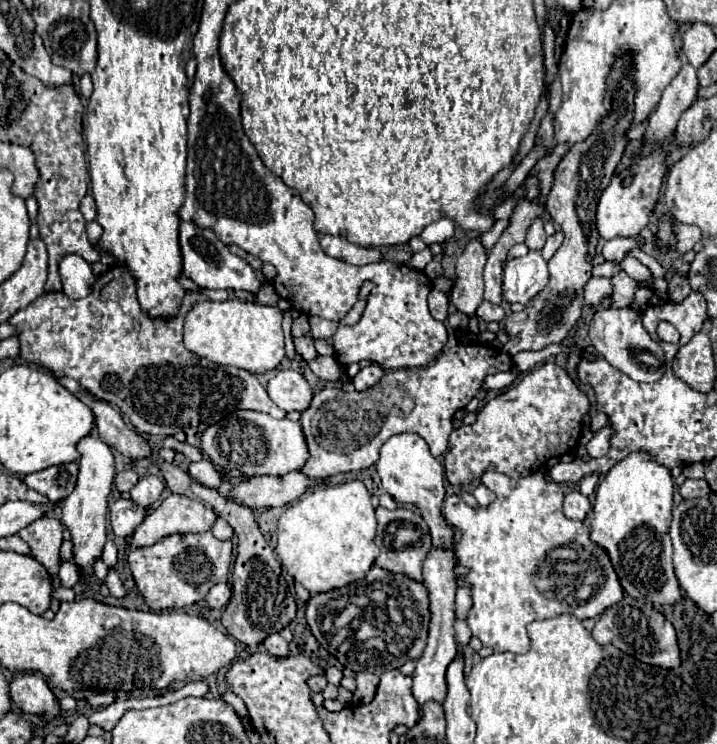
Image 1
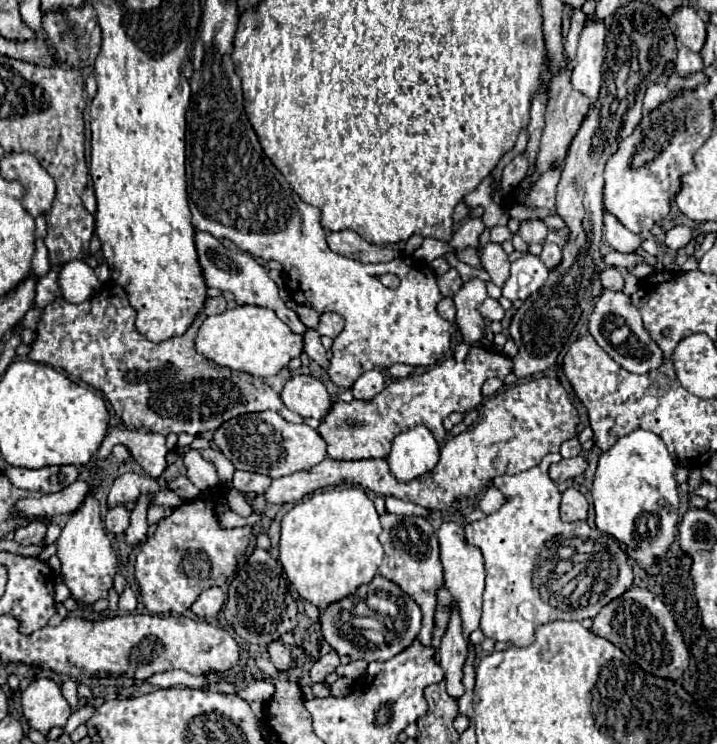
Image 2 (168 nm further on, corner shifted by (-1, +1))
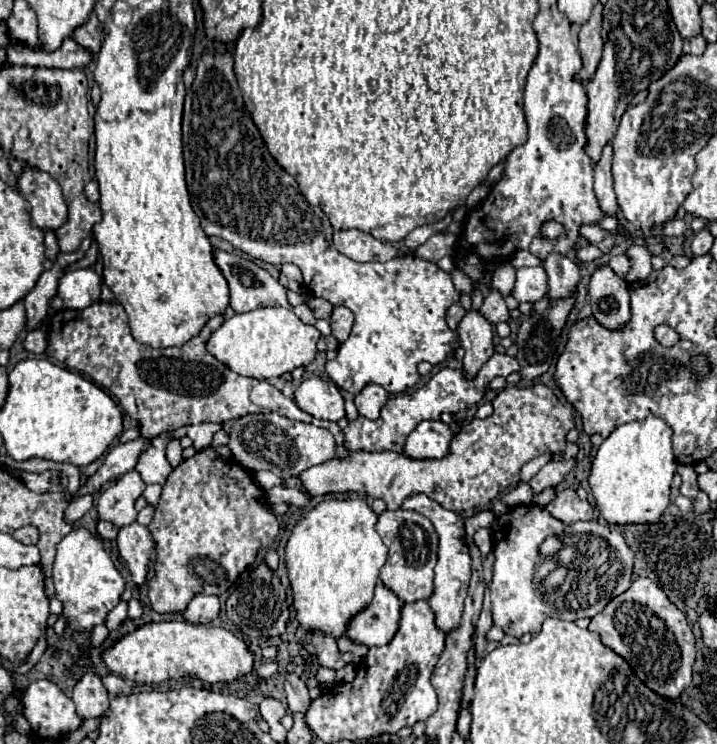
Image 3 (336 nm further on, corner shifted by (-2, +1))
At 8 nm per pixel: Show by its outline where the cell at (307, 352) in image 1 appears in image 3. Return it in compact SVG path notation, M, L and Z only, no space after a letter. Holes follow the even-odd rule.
M216 250L214 252L214 258L216 258L216 264L218 268L222 270L224 278L228 280L228 286L230 286L230 306L234 308L234 312L250 312L250 310L256 310L258 306L284 306L288 308L288 300L286 300L286 288L270 276L270 272L266 272L264 268L256 266L254 262L250 260L244 260L236 254L228 254L228 252L220 252Z

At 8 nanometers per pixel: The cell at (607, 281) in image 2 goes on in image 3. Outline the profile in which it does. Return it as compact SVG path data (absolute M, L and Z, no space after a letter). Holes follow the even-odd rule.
M626 254L612 256L608 264L610 264L610 268L612 268L612 270L614 270L618 276L622 276L622 278L628 274L628 270L630 270L630 266L632 266L632 264L630 264L630 258L628 258Z

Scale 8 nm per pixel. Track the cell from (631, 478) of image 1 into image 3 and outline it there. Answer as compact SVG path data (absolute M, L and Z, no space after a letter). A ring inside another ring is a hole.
M650 414L644 420L616 426L598 448L588 478L602 518L608 524L658 522L670 502L670 482L676 466L672 430L662 418Z

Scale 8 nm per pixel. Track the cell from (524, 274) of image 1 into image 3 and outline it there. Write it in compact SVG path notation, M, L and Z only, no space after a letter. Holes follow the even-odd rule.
M542 266L520 268L516 274L516 286L512 296L518 302L538 302L548 292L548 278Z

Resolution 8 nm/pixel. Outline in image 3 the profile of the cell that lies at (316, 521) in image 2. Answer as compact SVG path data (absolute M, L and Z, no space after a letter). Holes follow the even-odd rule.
M362 498L326 500L326 502L320 502L314 510L310 510L294 526L292 536L286 544L286 570L288 570L288 580L294 596L296 620L300 622L302 628L310 632L320 630L322 634L340 638L348 630L350 618L354 618L354 614L362 612L372 602L380 568L384 566L388 556L388 548L374 528L376 518L378 516Z

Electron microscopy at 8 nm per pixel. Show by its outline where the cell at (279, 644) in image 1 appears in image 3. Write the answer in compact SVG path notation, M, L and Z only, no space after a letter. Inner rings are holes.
M288 674L286 682L284 682L284 690L286 690L290 712L306 714L306 710L308 710L308 706L312 702L306 684L296 674Z

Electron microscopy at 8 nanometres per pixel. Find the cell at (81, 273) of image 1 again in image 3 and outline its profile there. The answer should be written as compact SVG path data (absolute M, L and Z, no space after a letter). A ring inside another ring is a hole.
M92 268L66 272L58 282L58 296L66 308L84 310L100 300L100 276Z

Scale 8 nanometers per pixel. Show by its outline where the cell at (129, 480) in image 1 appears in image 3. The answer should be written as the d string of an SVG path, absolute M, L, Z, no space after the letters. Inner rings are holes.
M136 470L124 474L120 480L110 484L98 500L100 520L112 522L116 528L132 524L136 520L134 502L138 496L142 496L144 488L146 484Z

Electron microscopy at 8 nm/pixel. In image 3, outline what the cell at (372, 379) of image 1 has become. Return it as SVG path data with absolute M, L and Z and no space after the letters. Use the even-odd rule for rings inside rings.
M368 384L356 398L354 398L354 404L358 408L358 412L362 416L366 416L368 420L374 420L380 416L380 410L382 406L386 404L388 400L388 392L382 388L382 386L376 386L376 384Z

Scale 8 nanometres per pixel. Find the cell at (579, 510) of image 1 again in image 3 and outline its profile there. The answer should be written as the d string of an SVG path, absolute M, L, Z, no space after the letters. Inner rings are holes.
M566 488L558 492L558 496L546 506L546 510L564 524L572 524L578 520L594 520L594 508L580 500L574 488Z

